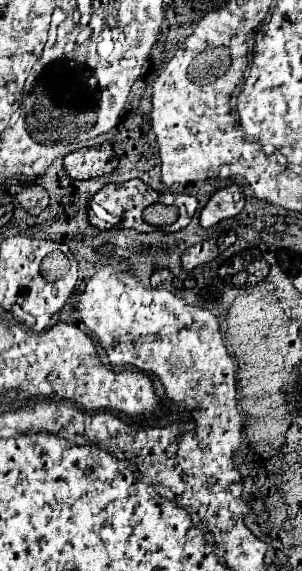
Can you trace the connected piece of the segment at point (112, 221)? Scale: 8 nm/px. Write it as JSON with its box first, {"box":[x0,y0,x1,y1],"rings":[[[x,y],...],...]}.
{"box":[87,180,157,232],"rings":[[[129,180],[129,182],[123,182],[123,184],[107,184],[87,204],[89,224],[99,228],[99,230],[111,230],[111,228],[131,228],[131,230],[137,230],[137,232],[153,232],[153,230],[157,230],[155,226],[145,224],[143,218],[141,218],[143,210],[149,204],[153,204],[151,202],[153,194],[149,194],[149,190],[153,190],[153,188],[147,186],[141,180]]]}

